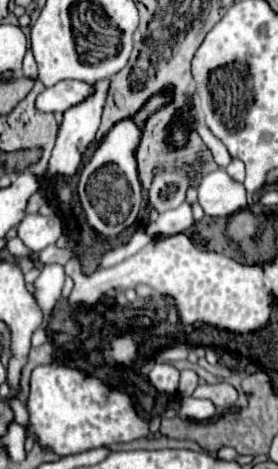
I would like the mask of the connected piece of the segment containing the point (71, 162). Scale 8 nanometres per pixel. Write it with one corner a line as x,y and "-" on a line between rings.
109,79
95,81
93,87
95,87
95,91
93,91
87,99
83,99
83,103
77,103
75,107
69,107
69,109
63,113
63,121
61,121
61,125
59,125
57,141
55,141
55,147
53,147
53,157
51,157
51,161
49,161
49,171
45,173
45,179
53,179
55,175
71,177
71,175
75,173
75,169
79,167
79,163
81,163
83,151
85,151
87,145
93,141
95,131
97,131
99,121
101,121
101,111
103,111
103,105
105,105
105,99
107,99

